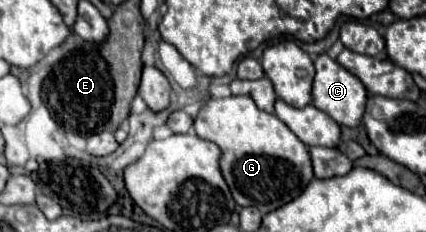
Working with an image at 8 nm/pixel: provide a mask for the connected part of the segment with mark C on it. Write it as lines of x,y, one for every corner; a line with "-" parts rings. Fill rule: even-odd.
321,53
313,61
313,65
315,65
315,79
313,79
313,91
311,91
313,105
325,111
339,125
357,127
357,123
363,117
365,101
367,101
367,89
363,87
363,83
355,75
351,75
345,67
335,63
335,59
331,59
327,53

